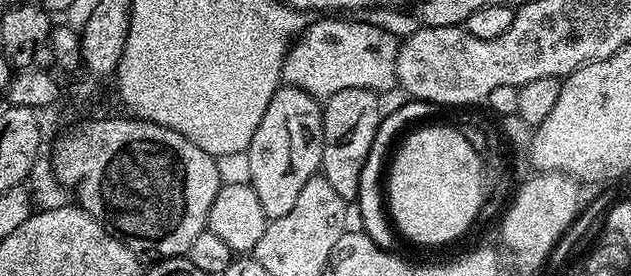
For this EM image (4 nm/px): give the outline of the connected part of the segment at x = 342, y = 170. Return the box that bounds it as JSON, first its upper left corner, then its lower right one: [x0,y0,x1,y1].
[320,89,380,201]

